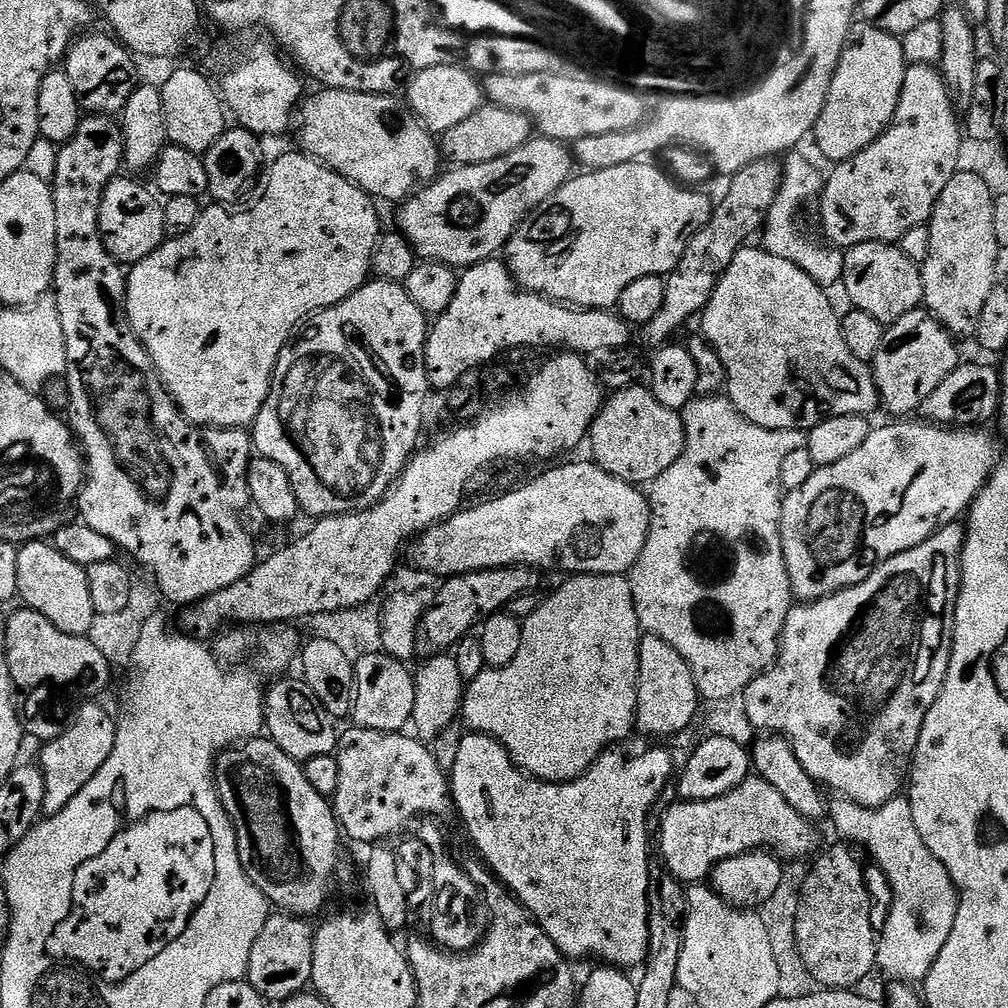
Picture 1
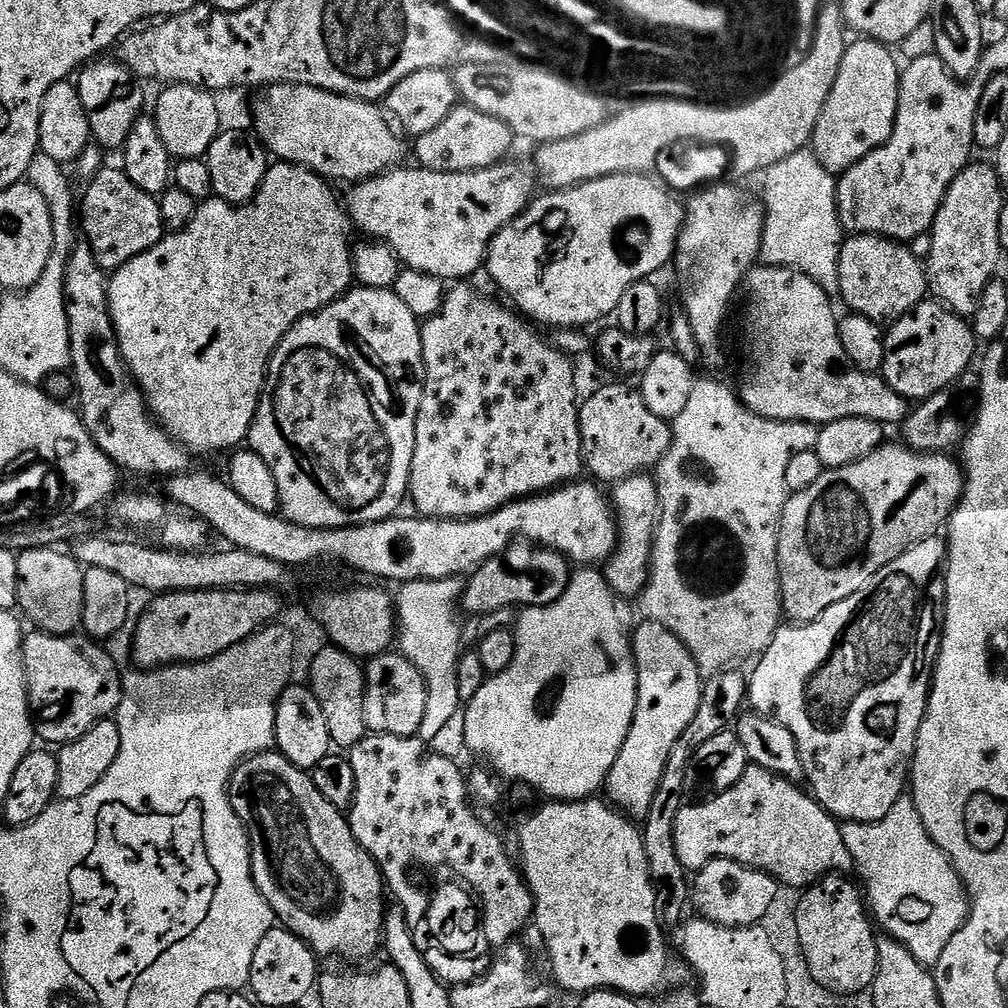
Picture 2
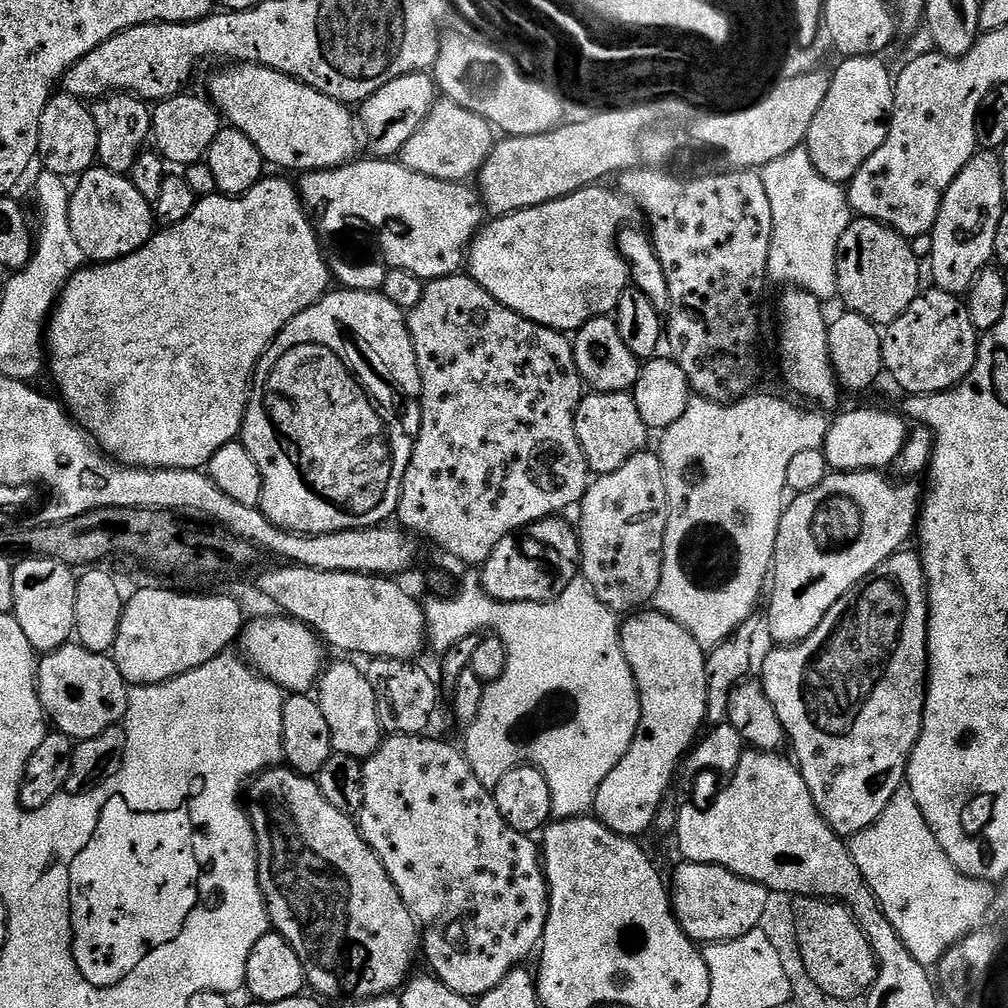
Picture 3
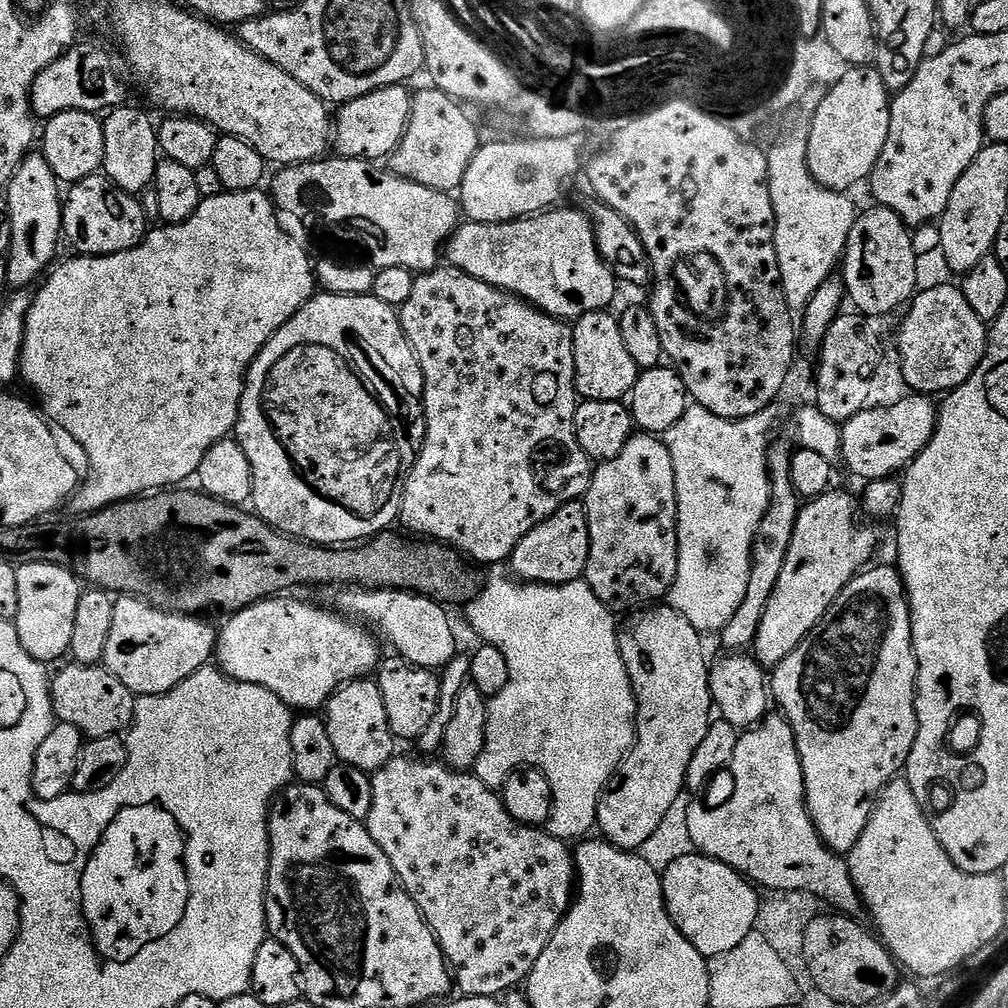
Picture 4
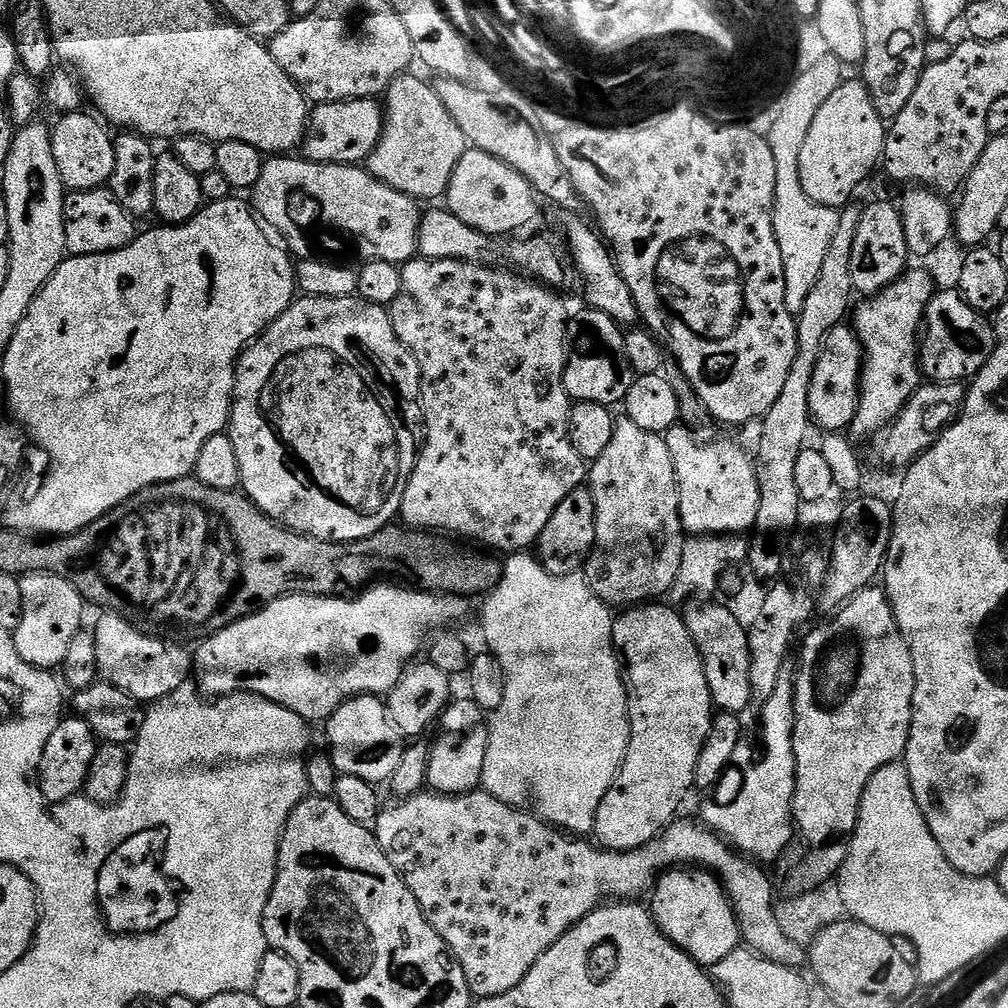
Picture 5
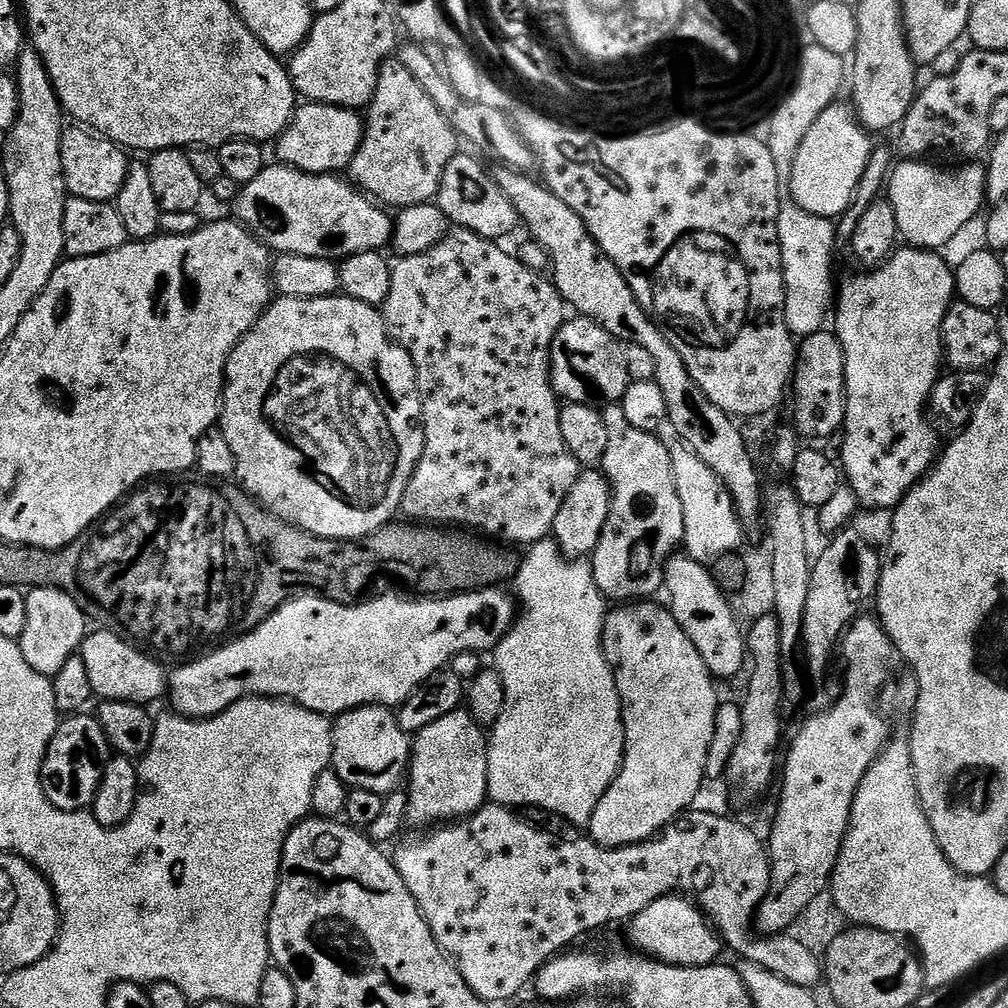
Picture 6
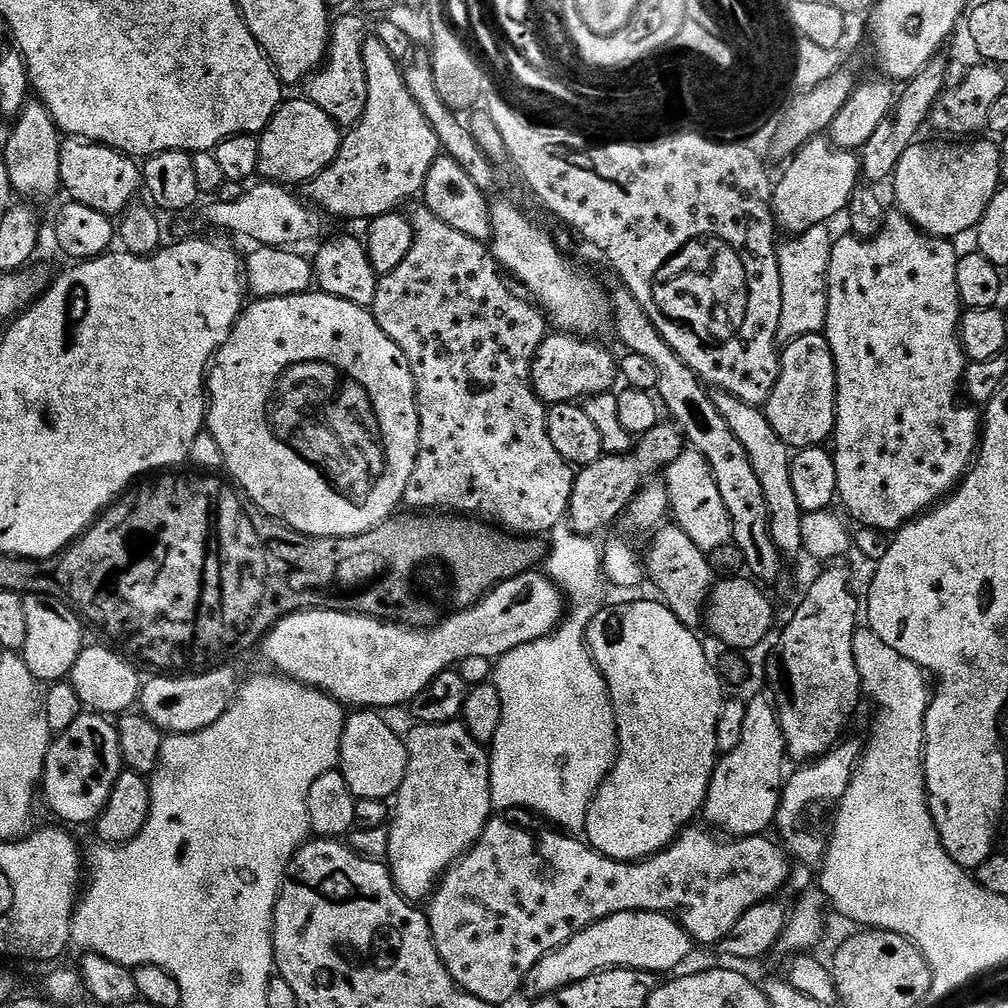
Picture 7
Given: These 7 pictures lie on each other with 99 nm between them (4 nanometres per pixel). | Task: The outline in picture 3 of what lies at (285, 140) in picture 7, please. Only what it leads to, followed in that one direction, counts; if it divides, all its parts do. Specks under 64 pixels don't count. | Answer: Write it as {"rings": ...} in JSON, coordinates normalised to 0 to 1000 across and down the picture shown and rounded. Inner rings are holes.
{"rings":[[[410,69],[402,75],[391,77],[391,81],[383,81],[379,89],[360,100],[355,107],[355,119],[359,124],[360,134],[361,131],[365,134],[365,143],[369,146],[368,154],[373,157],[389,157],[396,153],[411,129],[419,125],[434,98],[432,78],[428,74]]]}

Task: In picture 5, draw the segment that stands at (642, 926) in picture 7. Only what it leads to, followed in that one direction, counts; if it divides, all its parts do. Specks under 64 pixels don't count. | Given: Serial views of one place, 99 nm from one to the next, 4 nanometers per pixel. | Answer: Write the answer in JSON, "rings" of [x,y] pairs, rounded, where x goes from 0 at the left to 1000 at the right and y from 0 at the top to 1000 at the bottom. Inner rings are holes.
{"rings":[[[672,859],[652,872],[646,886],[645,904],[652,919],[688,954],[705,958],[716,954],[720,946],[735,939],[734,920],[726,902],[726,896],[718,885],[718,879],[704,865],[684,863]]]}

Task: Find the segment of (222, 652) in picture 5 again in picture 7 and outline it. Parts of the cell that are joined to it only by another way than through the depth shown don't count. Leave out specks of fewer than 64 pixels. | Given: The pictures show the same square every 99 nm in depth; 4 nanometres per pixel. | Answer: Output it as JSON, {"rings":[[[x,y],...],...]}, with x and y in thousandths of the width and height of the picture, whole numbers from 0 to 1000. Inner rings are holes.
{"rings":[[[536,565],[506,573],[488,584],[483,591],[456,607],[439,612],[438,619],[430,623],[422,621],[402,621],[396,617],[374,615],[372,611],[355,611],[351,607],[327,607],[323,603],[295,605],[274,618],[273,623],[262,632],[260,644],[262,651],[271,659],[275,668],[297,679],[305,679],[317,687],[329,690],[342,700],[352,700],[357,704],[382,704],[404,699],[435,669],[454,661],[462,653],[482,653],[489,657],[501,651],[522,637],[530,637],[539,631],[545,631],[556,622],[562,611],[561,589],[547,572]],[[223,661],[214,663],[211,667],[195,667],[193,669],[155,669],[144,674],[139,684],[139,693],[137,695],[138,705],[149,716],[153,716],[164,728],[185,728],[186,726],[195,726],[220,712],[220,708],[230,698],[234,690],[236,674],[234,675],[233,662]]]}

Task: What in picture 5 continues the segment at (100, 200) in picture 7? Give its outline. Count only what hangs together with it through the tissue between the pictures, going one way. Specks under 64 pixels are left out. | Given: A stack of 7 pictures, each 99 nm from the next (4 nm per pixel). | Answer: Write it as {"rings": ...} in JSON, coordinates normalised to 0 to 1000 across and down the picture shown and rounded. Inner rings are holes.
{"rings":[[[80,109],[61,114],[57,118],[60,120],[51,124],[54,161],[58,161],[58,173],[67,190],[104,186],[113,173],[112,136],[107,136],[108,128],[94,114],[86,115],[85,112]]]}

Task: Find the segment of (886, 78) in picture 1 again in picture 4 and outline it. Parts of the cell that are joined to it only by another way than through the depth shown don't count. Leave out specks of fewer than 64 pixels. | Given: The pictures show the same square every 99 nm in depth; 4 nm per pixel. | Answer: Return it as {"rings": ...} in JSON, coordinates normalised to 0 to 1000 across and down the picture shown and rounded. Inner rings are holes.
{"rings":[[[868,65],[842,66],[840,71],[835,73],[834,79],[820,88],[818,97],[803,125],[802,164],[804,173],[808,173],[811,181],[835,191],[845,188],[841,187],[855,182],[856,179],[858,182],[871,161],[871,153],[875,153],[875,145],[879,145],[879,133],[883,133],[884,108],[882,89]]]}

